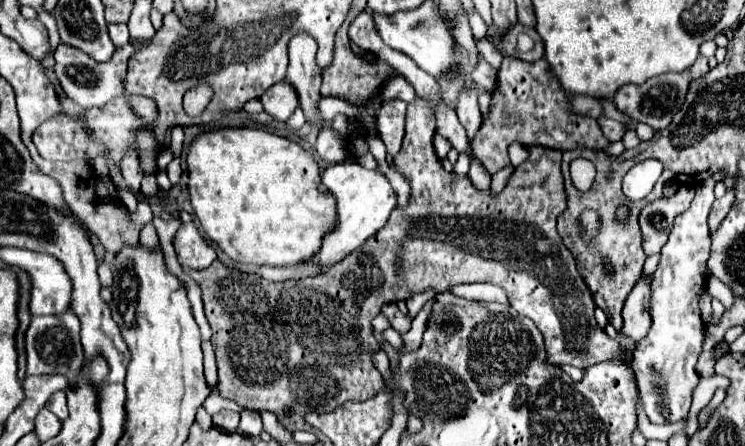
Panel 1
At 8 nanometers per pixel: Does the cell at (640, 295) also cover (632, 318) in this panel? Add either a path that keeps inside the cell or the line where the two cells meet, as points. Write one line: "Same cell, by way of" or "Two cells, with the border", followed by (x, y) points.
Same cell, by way of (635, 308)

